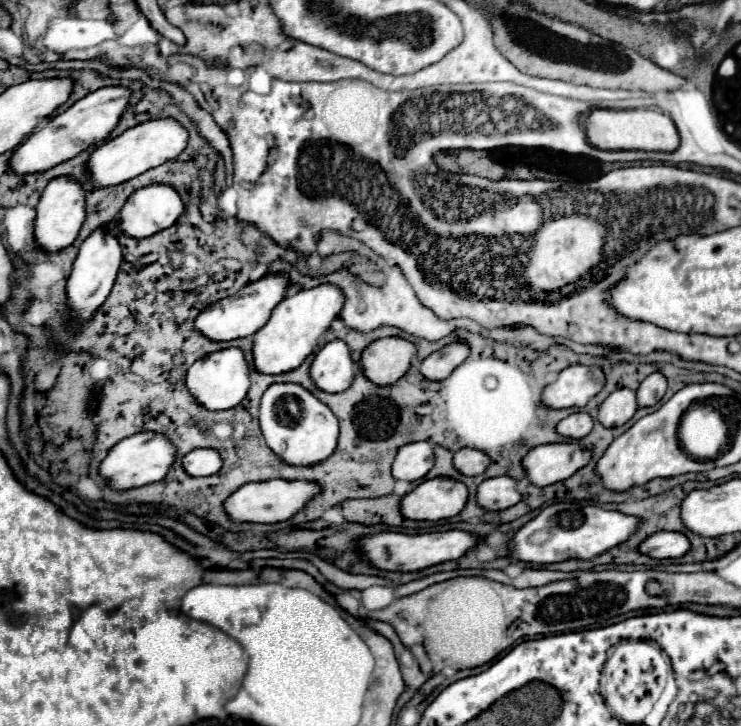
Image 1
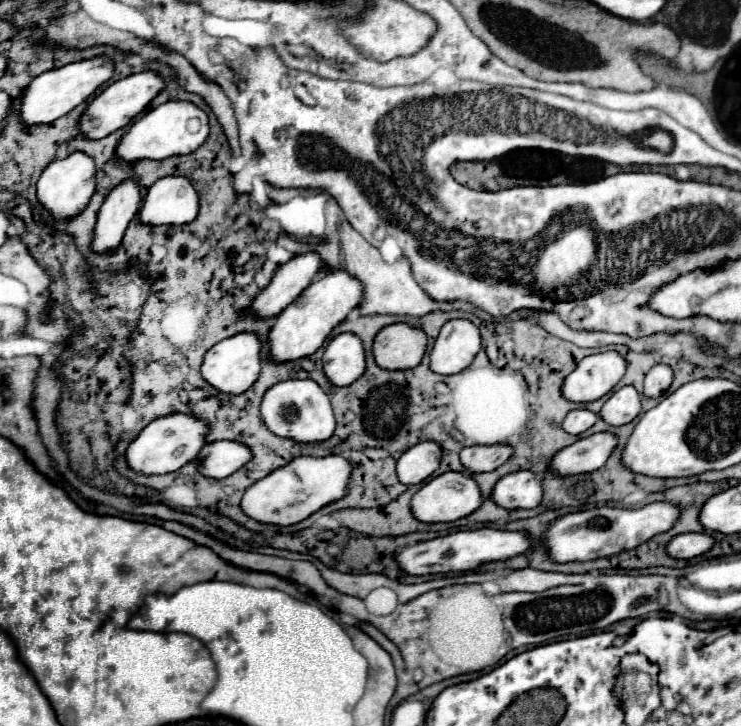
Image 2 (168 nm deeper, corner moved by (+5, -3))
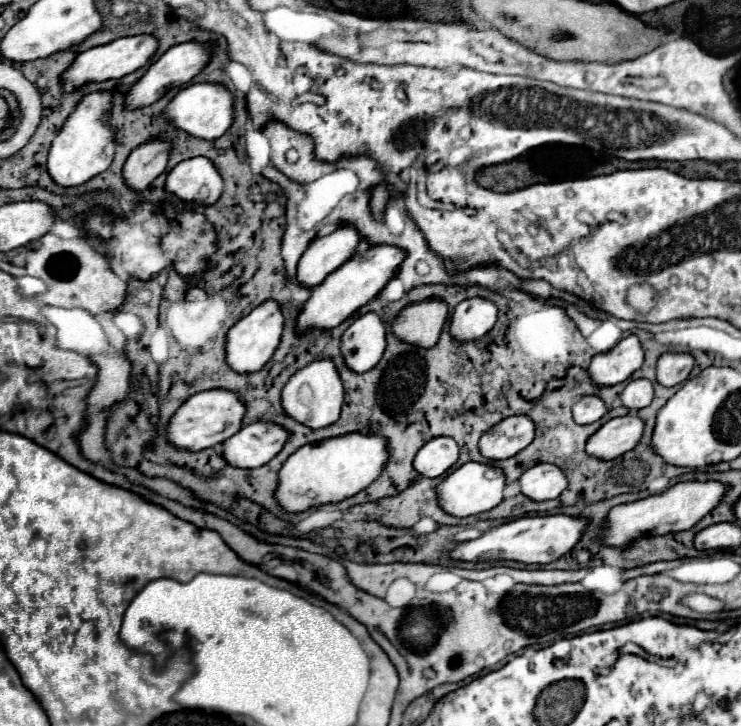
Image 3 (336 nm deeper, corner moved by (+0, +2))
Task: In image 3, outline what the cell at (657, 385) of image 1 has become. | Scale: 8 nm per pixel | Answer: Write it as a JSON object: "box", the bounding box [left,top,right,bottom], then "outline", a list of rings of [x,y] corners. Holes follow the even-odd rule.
{"box":[656,353,694,387],"outline":[[[664,353],[656,365],[656,381],[664,387],[674,387],[688,379],[694,367],[690,353]]]}

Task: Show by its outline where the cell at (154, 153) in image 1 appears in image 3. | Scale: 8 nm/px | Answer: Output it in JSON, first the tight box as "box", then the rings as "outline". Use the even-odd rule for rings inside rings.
{"box":[162,83,234,141],"outline":[[[196,83],[196,85],[190,85],[186,89],[180,89],[176,93],[176,97],[164,107],[162,115],[172,127],[186,131],[190,137],[212,141],[212,139],[222,137],[226,133],[226,129],[232,125],[232,121],[234,121],[232,103],[234,103],[232,95],[222,85]]]}

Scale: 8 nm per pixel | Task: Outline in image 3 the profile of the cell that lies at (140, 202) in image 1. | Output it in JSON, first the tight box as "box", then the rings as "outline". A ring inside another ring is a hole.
{"box":[164,157,222,207],"outline":[[[194,157],[178,163],[166,179],[164,189],[180,201],[210,207],[222,193],[222,177],[206,157]]]}

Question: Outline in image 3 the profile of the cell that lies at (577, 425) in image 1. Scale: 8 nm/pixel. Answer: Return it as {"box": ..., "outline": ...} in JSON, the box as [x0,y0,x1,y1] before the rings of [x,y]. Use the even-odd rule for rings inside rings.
{"box":[572,397,606,425],"outline":[[[582,397],[574,407],[572,407],[572,417],[578,425],[588,425],[598,421],[600,417],[606,415],[606,407],[600,397]]]}

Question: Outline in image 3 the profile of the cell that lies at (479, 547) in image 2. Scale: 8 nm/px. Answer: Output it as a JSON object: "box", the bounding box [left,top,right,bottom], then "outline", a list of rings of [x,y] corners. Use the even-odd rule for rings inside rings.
{"box":[448,515,586,563],"outline":[[[542,515],[542,517],[522,517],[498,527],[484,531],[480,537],[450,545],[448,553],[458,561],[520,561],[520,563],[550,563],[568,553],[580,539],[586,527],[584,517],[566,517],[566,515]]]}

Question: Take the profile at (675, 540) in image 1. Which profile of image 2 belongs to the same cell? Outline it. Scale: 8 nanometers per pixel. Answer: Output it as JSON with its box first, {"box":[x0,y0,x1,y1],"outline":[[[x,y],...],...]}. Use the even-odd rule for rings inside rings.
{"box":[667,532,715,560],"outline":[[[699,532],[699,534],[679,534],[679,536],[675,536],[669,542],[667,554],[671,558],[689,560],[689,558],[705,554],[707,550],[711,550],[713,544],[715,544],[715,540],[709,534],[705,534],[705,532]]]}

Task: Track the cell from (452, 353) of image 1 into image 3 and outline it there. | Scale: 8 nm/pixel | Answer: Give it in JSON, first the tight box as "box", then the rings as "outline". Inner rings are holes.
{"box":[450,297,496,343],"outline":[[[474,297],[456,305],[450,323],[450,337],[456,343],[470,343],[482,339],[496,323],[496,305]]]}

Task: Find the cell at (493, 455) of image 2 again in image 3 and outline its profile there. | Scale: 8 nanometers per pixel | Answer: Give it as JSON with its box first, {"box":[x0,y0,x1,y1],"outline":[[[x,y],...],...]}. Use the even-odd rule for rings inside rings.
{"box":[478,417,534,461],"outline":[[[508,417],[494,425],[490,431],[486,431],[480,441],[478,449],[482,457],[490,461],[500,461],[500,459],[510,459],[524,447],[528,447],[534,439],[534,423],[524,417]]]}

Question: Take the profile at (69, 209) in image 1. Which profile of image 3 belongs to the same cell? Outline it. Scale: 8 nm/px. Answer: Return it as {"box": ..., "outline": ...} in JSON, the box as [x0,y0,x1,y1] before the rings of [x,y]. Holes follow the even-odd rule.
{"box":[48,93,114,187],"outline":[[[92,93],[84,97],[74,113],[66,119],[62,131],[52,141],[48,155],[48,173],[60,187],[78,187],[104,173],[114,157],[114,131],[106,123],[106,111],[112,107],[110,93]]]}

